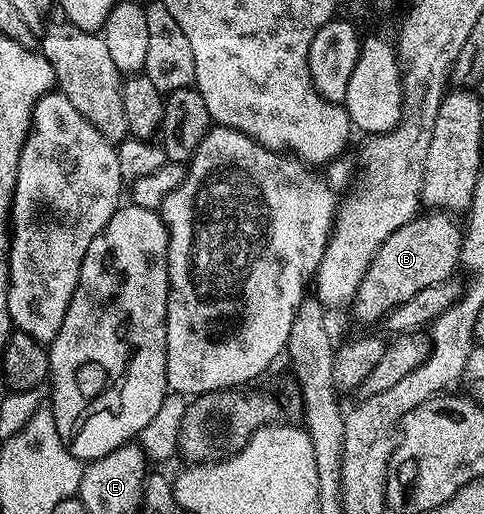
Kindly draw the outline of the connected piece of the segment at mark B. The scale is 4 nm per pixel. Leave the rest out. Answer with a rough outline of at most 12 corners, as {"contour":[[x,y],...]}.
{"contour":[[420,213],[381,244],[349,306],[378,323],[456,273],[460,223]]}

